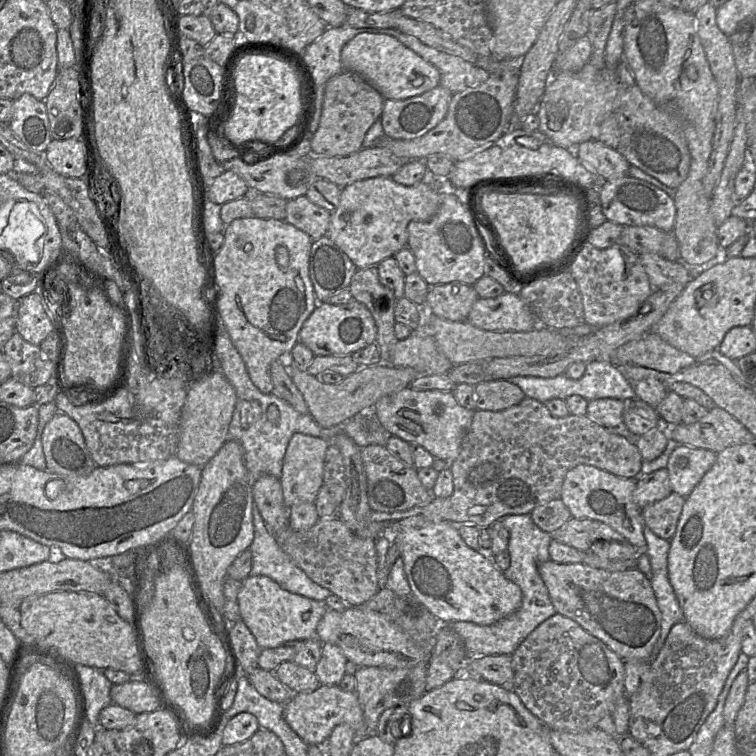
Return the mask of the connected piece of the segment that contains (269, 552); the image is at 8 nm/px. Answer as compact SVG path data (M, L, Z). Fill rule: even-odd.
M255 504L253 506L253 525L254 540L249 547L252 553L252 569L250 575L268 576L283 589L317 601L325 601L326 598L332 594L330 590L318 585L309 578L308 575L280 548L273 535L267 529L258 507Z

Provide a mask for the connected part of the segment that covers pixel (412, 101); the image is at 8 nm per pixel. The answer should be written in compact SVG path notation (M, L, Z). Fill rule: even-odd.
M439 84L405 100L385 99L380 116L385 136L411 140L425 135L445 118L452 96Z

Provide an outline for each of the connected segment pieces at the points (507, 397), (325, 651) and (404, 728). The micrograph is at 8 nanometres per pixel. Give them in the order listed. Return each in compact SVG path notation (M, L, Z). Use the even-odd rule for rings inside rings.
M507 379L488 380L474 386L478 410L501 411L519 404L526 395Z
M329 642L323 643L321 658L315 669L319 683L338 685L346 674L347 661L348 659L337 645Z
M406 705L386 709L379 717L376 734L385 742L394 744L411 732L411 715Z

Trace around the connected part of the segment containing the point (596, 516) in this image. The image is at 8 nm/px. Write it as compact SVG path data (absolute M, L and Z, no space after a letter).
M579 464L566 473L560 500L573 518L603 522L624 536L626 541L640 552L646 552L642 509L633 500L637 482L635 478L621 478L591 465Z

